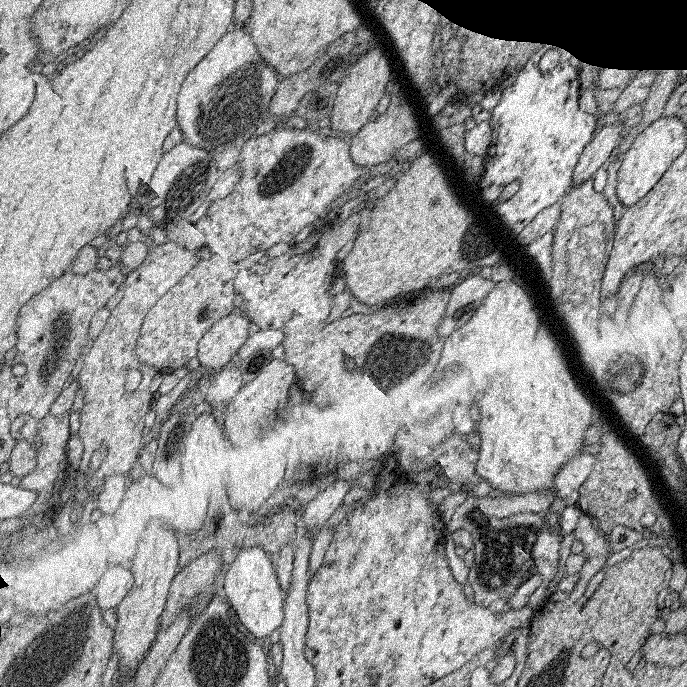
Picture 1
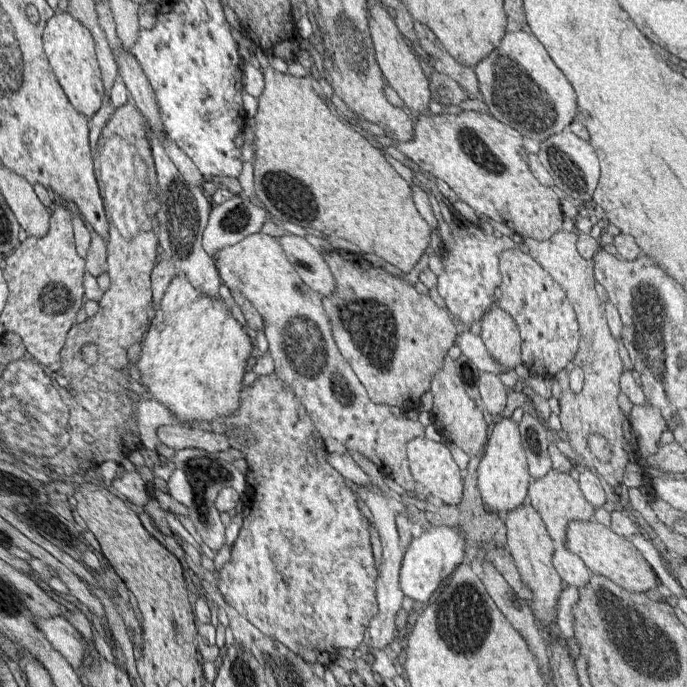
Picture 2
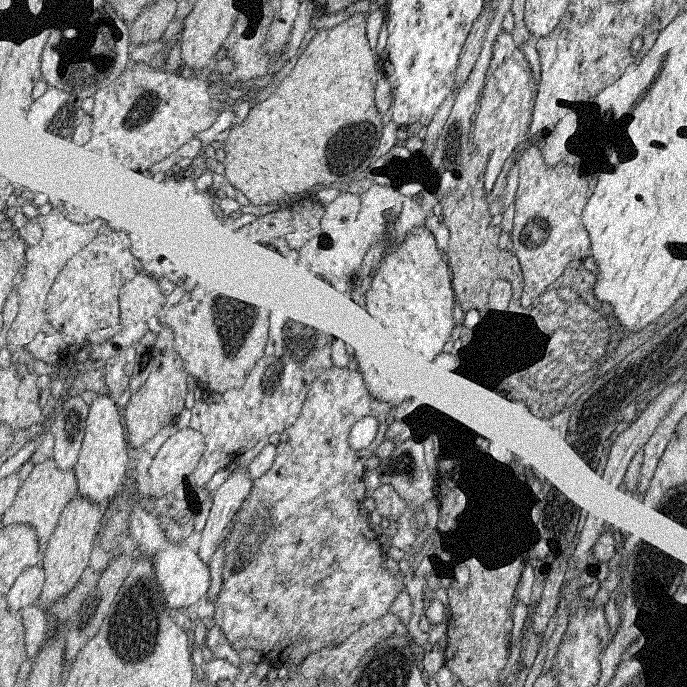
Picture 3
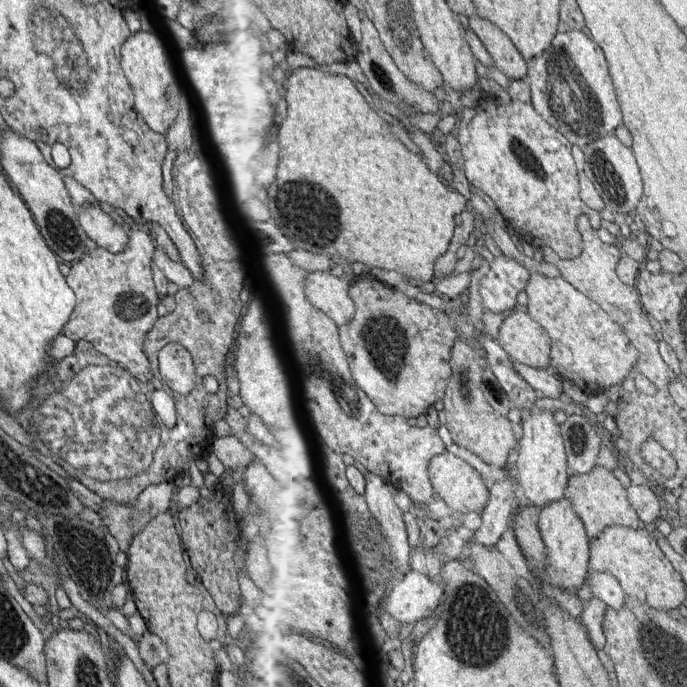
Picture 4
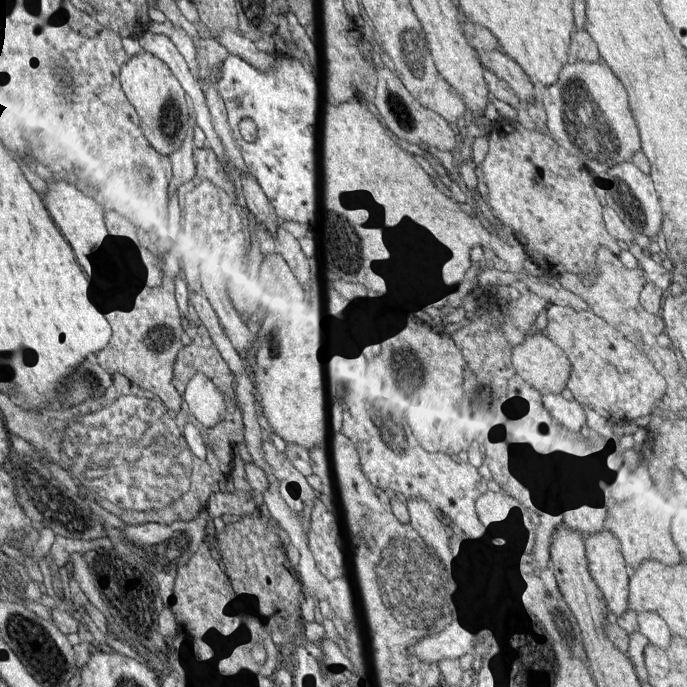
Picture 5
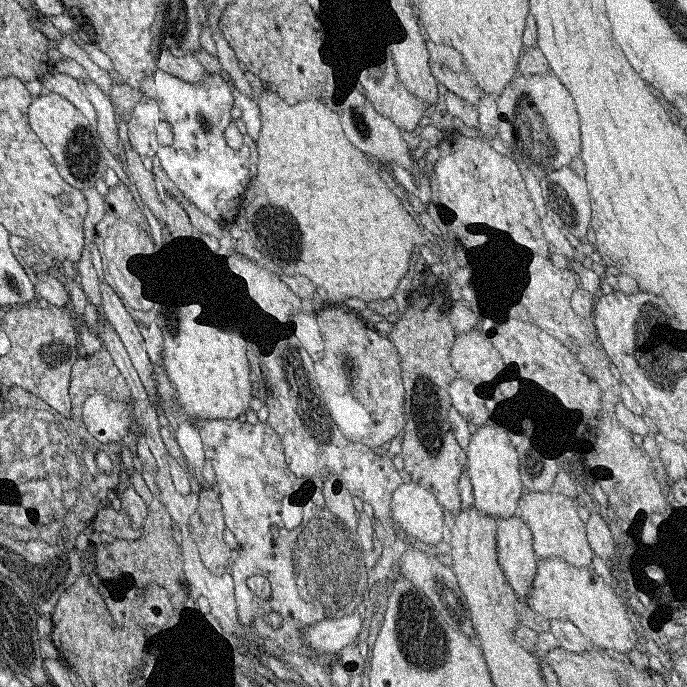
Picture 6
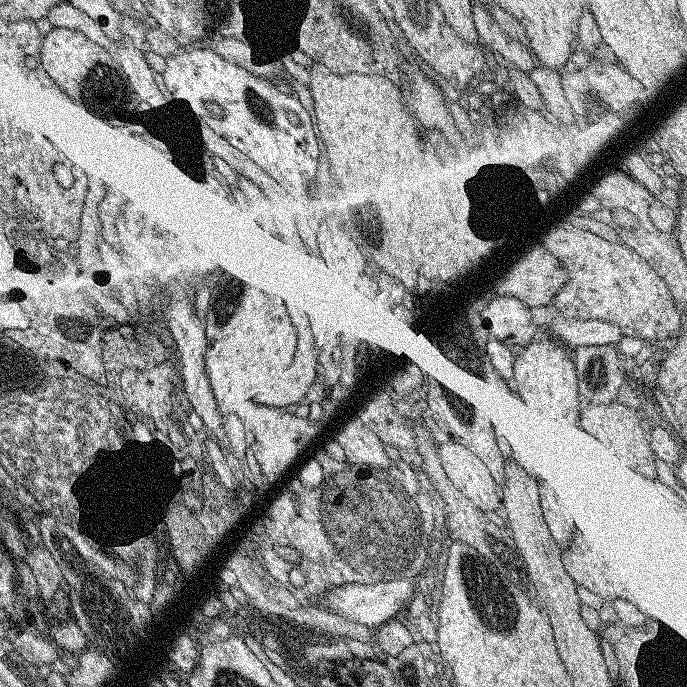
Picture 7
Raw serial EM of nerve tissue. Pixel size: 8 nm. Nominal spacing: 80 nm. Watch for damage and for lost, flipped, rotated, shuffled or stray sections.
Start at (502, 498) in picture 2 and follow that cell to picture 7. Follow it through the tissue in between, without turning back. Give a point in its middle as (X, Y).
(548, 386)

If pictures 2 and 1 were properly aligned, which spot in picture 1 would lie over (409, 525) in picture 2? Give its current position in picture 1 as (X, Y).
(278, 548)

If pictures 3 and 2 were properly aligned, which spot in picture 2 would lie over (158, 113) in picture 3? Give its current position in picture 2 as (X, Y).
(471, 156)

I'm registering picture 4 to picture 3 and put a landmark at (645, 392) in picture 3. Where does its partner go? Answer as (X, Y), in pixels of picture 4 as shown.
(3, 487)

